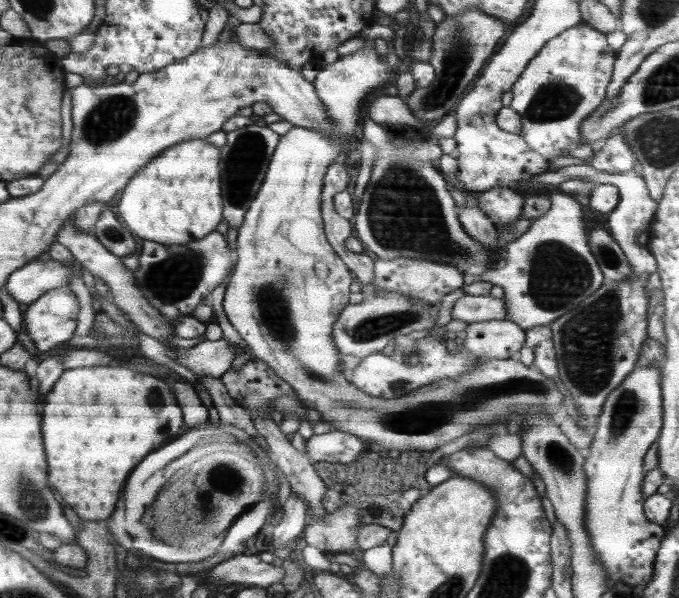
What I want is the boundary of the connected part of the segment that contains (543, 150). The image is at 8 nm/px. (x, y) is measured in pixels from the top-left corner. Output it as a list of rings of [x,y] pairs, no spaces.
[[[580,22],[550,39],[539,55],[528,64],[527,69],[511,88],[513,97],[509,107],[520,116],[523,129],[520,129],[519,135],[538,156],[549,162],[551,158],[566,155],[564,150],[570,144],[578,144],[584,120],[601,107],[606,99],[607,84],[611,82],[611,76],[614,74],[616,55],[606,42],[606,34]]]

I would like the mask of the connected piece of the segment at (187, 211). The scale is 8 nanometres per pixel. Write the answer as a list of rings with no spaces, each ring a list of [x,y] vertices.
[[[192,138],[168,147],[136,171],[118,202],[119,218],[140,238],[162,244],[186,244],[212,232],[222,220],[220,147]]]

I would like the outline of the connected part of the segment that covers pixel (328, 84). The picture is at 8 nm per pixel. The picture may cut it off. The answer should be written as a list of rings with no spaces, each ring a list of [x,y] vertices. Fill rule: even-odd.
[[[368,39],[368,47],[362,47],[355,54],[339,56],[334,64],[324,66],[318,70],[313,83],[320,100],[328,108],[330,124],[336,126],[336,137],[318,131],[293,125],[292,129],[280,137],[278,146],[270,159],[266,176],[257,196],[252,200],[250,208],[242,225],[238,229],[237,248],[239,260],[236,264],[230,282],[226,286],[223,308],[228,321],[238,331],[244,342],[250,347],[253,356],[262,360],[272,368],[274,374],[290,384],[295,397],[307,403],[309,409],[317,410],[322,415],[322,421],[327,423],[333,431],[346,432],[367,442],[376,442],[384,448],[398,448],[400,453],[412,450],[432,450],[444,447],[454,440],[462,439],[468,432],[505,418],[512,414],[561,416],[562,392],[556,388],[552,378],[546,378],[536,368],[530,368],[522,362],[508,359],[486,359],[478,362],[474,370],[464,372],[458,380],[438,380],[428,386],[412,392],[412,395],[396,399],[382,399],[369,396],[368,393],[356,387],[352,380],[342,373],[340,351],[332,339],[332,330],[335,328],[338,314],[348,304],[348,286],[352,284],[354,274],[348,274],[349,268],[336,252],[328,246],[324,236],[324,225],[320,218],[320,192],[324,186],[324,176],[328,166],[340,154],[340,144],[360,124],[362,108],[370,94],[376,94],[388,82],[390,66],[374,49],[374,39]],[[290,224],[306,224],[310,228],[320,228],[320,254],[304,254],[296,248],[288,238]],[[324,262],[328,268],[328,275],[320,279],[314,266]]]

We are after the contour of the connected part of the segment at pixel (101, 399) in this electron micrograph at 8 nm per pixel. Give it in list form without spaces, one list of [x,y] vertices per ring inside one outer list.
[[[94,366],[68,370],[48,396],[44,412],[44,436],[50,464],[52,486],[74,506],[74,510],[88,520],[106,520],[116,512],[122,486],[134,464],[142,462],[146,454],[178,438],[182,428],[182,412],[176,404],[171,384],[152,374],[116,366]]]

